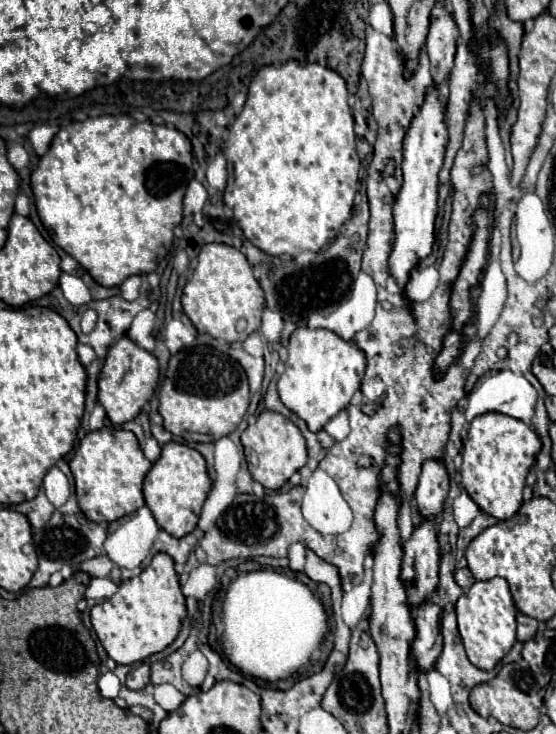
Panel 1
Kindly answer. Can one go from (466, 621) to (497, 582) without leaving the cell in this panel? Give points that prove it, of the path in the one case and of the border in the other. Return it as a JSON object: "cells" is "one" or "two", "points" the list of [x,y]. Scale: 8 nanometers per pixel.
{"cells":"one","points":[[475,618],[488,609],[486,600]]}

